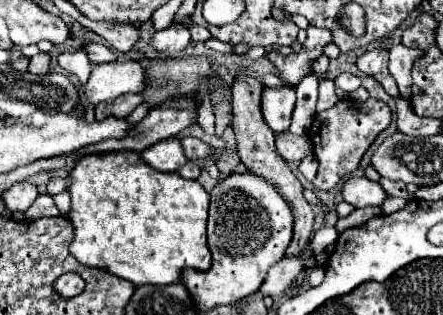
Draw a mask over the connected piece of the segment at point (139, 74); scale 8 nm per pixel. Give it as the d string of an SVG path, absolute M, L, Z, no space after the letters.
M138 61L94 65L88 83L84 85L84 101L96 107L102 101L112 101L124 93L142 93L150 85Z

